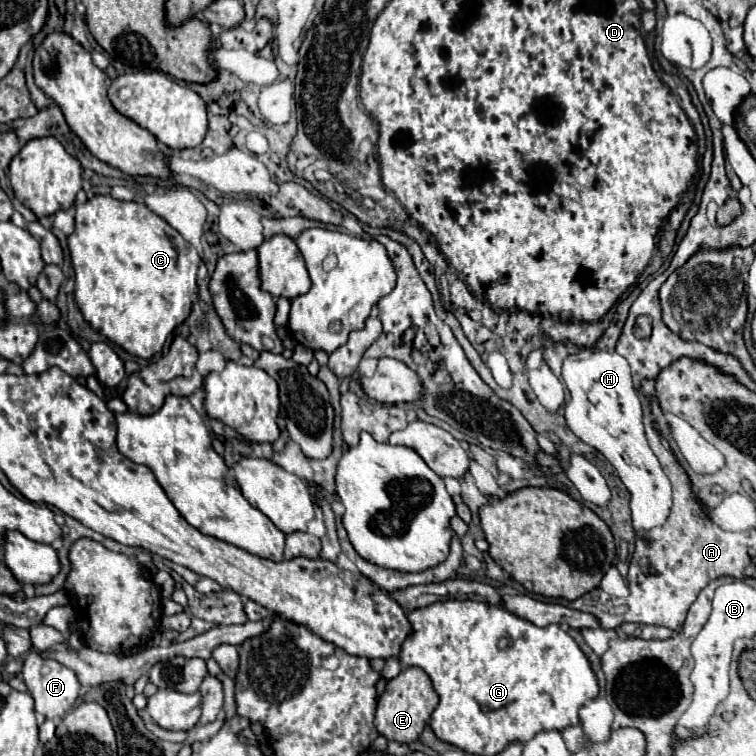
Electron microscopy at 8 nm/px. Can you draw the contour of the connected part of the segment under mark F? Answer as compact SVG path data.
M30 651L30 655L26 657L26 663L22 667L22 677L24 677L24 683L30 691L30 695L36 701L36 711L40 715L44 715L46 719L64 717L74 707L76 699L80 697L78 675L70 667L64 667L62 663L58 663L54 659L42 659L36 651Z

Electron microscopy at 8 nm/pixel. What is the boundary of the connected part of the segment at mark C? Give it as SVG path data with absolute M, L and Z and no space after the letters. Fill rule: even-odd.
M96 195L76 207L76 229L68 237L68 249L74 265L74 299L90 327L130 355L150 359L162 351L166 337L190 315L192 299L198 291L198 251L146 205L118 201L110 195Z

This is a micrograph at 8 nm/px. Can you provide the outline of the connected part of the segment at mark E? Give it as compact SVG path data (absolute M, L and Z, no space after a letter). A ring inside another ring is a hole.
M408 667L386 685L384 695L378 699L376 717L374 717L376 731L378 735L390 741L408 745L420 737L436 705L438 705L438 693L434 691L432 679L428 677L428 673L422 671L420 667Z

